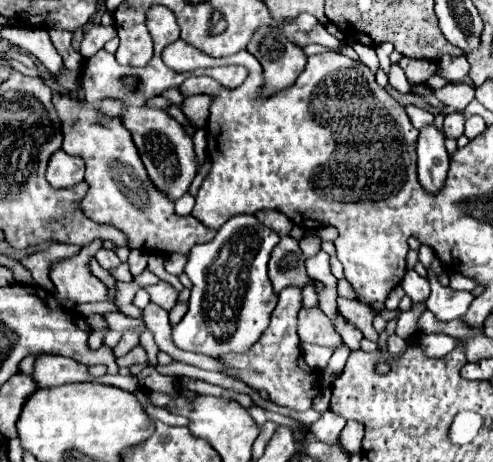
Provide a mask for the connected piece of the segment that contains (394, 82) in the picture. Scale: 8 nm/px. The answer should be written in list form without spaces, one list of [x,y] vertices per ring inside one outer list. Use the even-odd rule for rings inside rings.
[[[391,63],[388,82],[396,90],[406,93],[410,91],[410,84],[405,76],[404,71],[397,63]]]

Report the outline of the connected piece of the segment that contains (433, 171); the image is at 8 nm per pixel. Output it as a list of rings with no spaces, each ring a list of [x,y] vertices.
[[[434,124],[420,130],[418,136],[418,180],[428,192],[442,188],[450,166],[450,154],[444,146],[444,132]]]

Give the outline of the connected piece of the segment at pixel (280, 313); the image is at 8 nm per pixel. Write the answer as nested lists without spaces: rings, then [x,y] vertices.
[[[288,286],[278,294],[278,306],[272,312],[270,326],[264,330],[260,340],[246,354],[228,354],[222,358],[232,370],[230,374],[244,380],[250,388],[266,390],[268,398],[284,408],[304,412],[312,408],[312,398],[320,390],[322,374],[310,366],[306,366],[300,350],[300,340],[296,334],[296,316],[302,308],[302,288]]]

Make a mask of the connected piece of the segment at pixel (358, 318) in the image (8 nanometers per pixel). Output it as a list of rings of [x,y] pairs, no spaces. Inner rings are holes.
[[[338,296],[337,301],[337,310],[356,328],[362,330],[364,338],[370,338],[374,342],[378,342],[378,332],[372,328],[372,320],[374,320],[374,310],[366,304],[356,300],[350,300]]]

